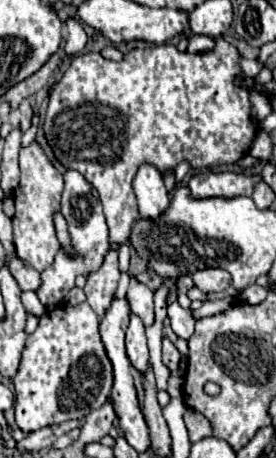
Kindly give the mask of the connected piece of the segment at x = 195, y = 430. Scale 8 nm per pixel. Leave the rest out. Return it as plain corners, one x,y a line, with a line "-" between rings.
188,409
184,413
184,423
188,427
188,435
190,435
190,441
200,441
208,435
212,435
212,427
210,427
210,421
206,417
202,417
202,413
194,411
194,409

